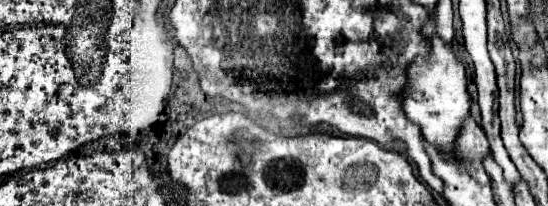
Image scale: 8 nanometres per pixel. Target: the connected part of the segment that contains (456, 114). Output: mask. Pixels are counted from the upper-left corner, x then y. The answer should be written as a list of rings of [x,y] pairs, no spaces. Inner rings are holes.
[[[431,23],[423,27],[423,33],[431,37],[433,47],[431,57],[417,59],[409,67],[403,111],[413,123],[421,127],[427,143],[431,143],[445,161],[459,161],[459,165],[467,165],[463,153],[459,151],[459,133],[463,129],[463,121],[469,117],[469,103],[471,103],[467,95],[465,67],[457,61],[453,49],[435,35],[435,27]]]

